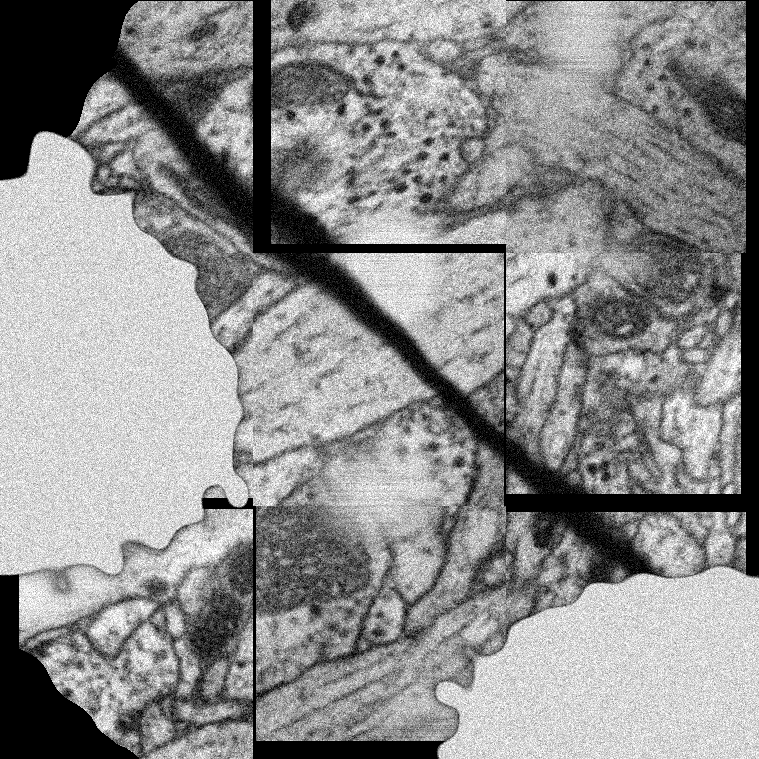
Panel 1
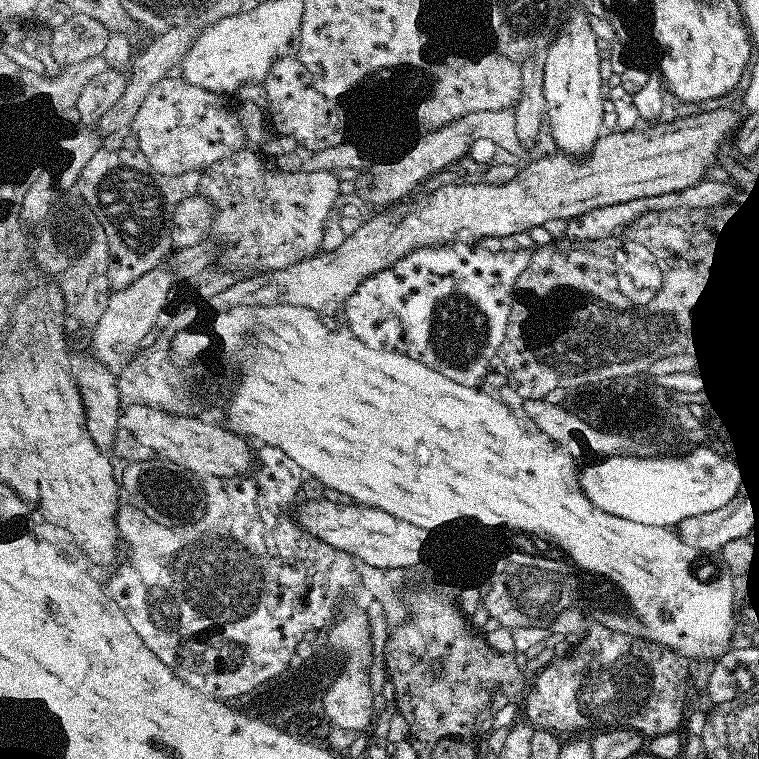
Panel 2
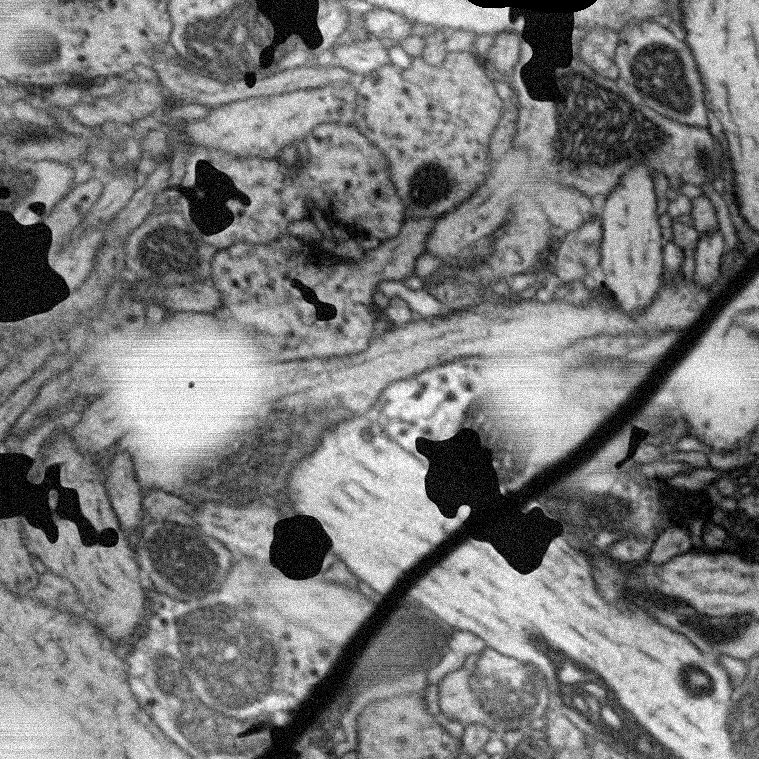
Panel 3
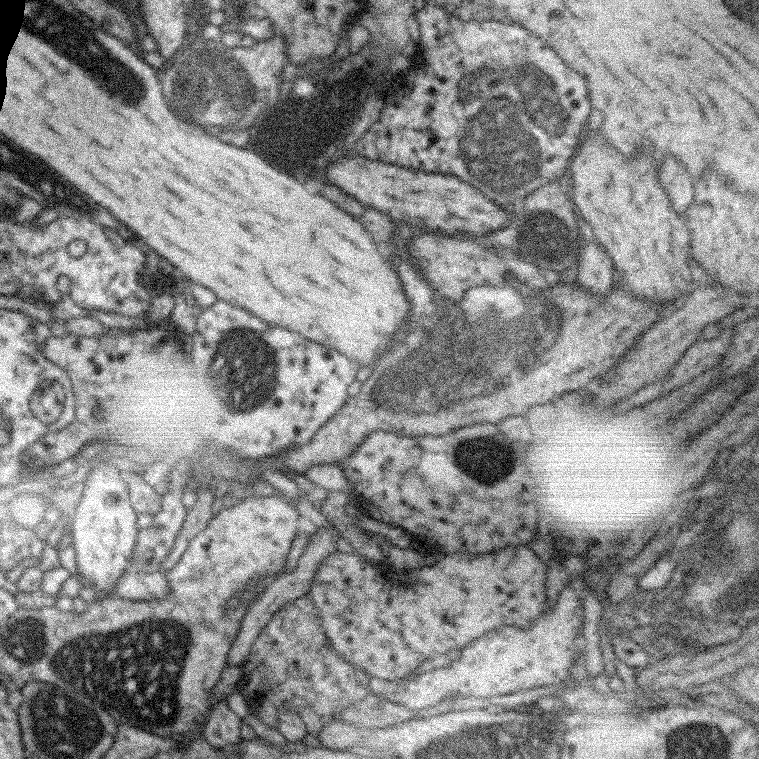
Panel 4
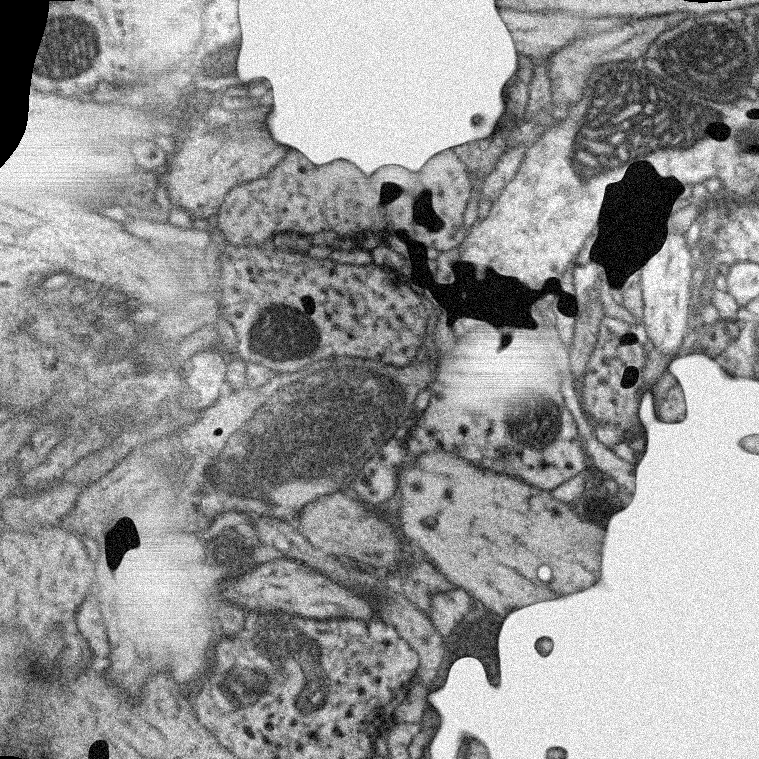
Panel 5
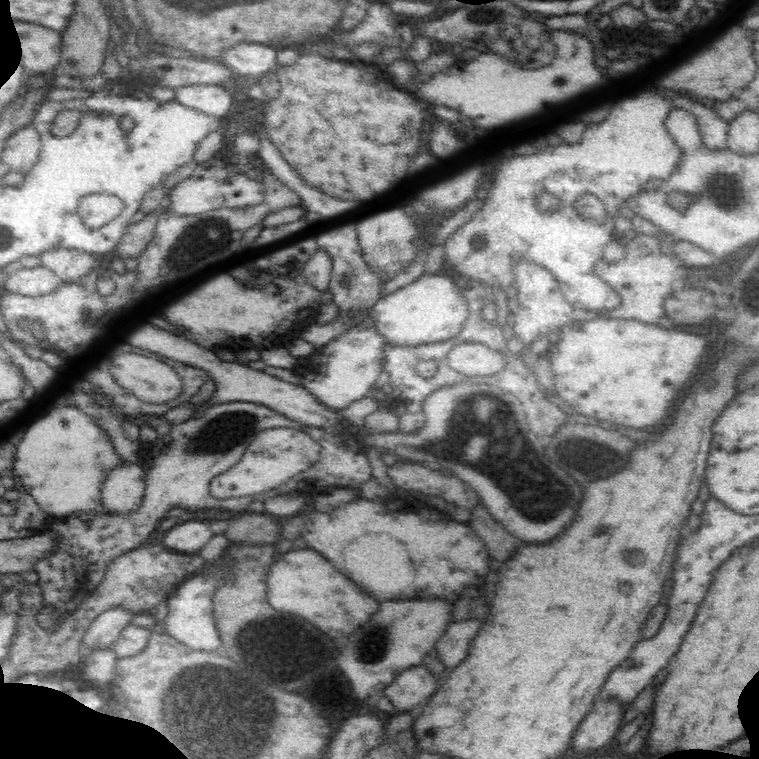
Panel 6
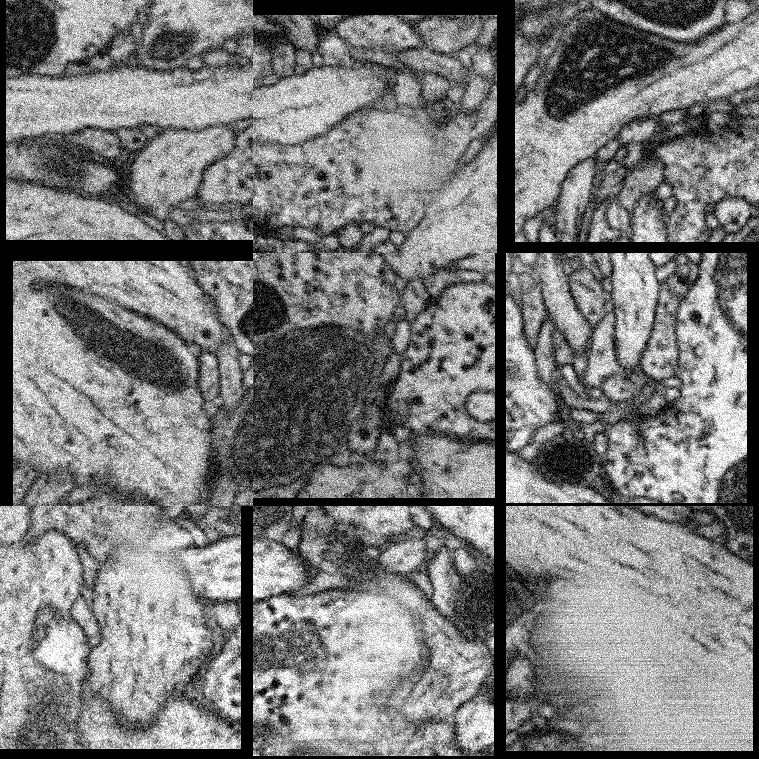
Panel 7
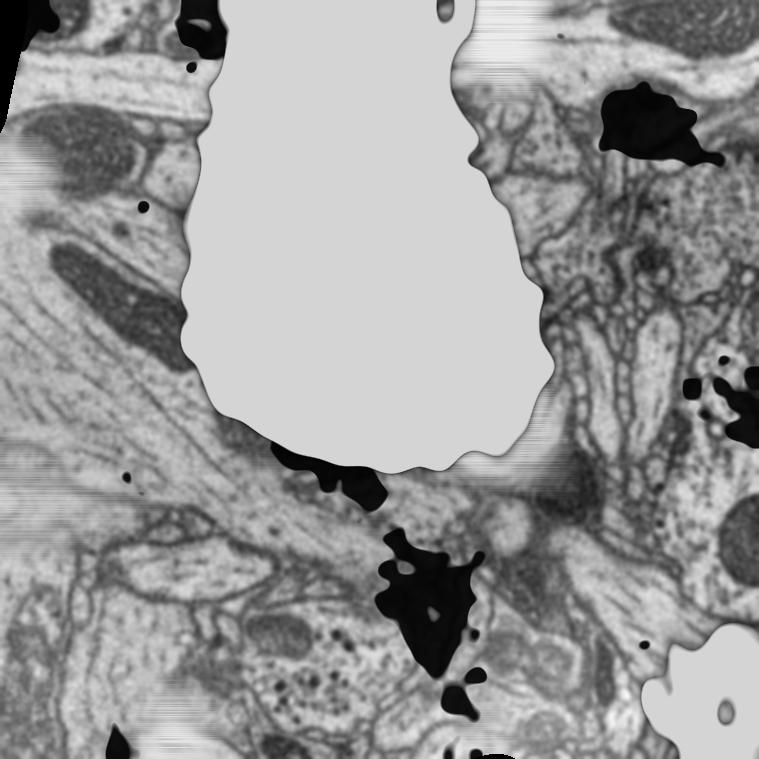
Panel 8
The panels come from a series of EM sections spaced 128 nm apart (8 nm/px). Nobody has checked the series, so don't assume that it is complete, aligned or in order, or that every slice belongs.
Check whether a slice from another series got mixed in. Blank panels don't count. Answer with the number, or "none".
6

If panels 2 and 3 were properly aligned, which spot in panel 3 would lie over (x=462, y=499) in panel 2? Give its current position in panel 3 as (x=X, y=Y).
(x=445, y=570)

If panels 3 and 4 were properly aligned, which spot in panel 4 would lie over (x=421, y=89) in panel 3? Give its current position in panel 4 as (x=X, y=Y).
(x=304, y=708)

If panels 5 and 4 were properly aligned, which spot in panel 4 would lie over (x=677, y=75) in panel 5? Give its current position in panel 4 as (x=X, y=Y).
(x=90, y=709)

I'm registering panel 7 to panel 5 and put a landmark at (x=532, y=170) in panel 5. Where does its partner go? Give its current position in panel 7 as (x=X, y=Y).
(x=488, y=142)

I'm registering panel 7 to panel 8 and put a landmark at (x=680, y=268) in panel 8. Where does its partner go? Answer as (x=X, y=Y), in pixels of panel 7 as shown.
(x=667, y=227)

